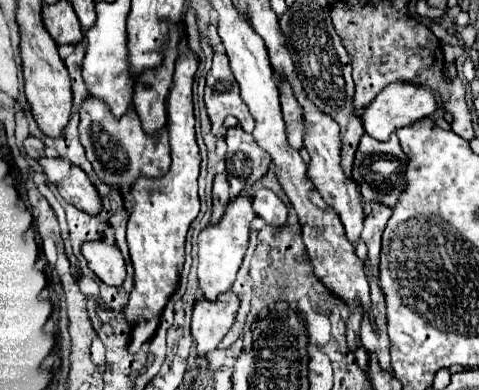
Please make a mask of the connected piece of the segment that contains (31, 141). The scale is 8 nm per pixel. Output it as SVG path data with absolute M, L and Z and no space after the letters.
M29 136L25 142L23 142L23 146L25 146L25 152L27 152L27 156L29 158L33 158L33 160L39 160L41 156L45 156L45 146L43 146L43 142L39 140L39 138L35 138L35 136Z

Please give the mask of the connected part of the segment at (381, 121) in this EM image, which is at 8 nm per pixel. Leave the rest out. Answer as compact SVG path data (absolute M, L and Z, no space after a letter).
M393 82L383 88L383 92L369 104L369 108L365 108L365 112L361 114L361 120L363 120L365 132L369 136L373 136L377 140L389 140L389 136L395 130L431 116L437 108L439 108L439 104L437 104L437 98L431 88L423 88L423 86L407 84L407 82Z

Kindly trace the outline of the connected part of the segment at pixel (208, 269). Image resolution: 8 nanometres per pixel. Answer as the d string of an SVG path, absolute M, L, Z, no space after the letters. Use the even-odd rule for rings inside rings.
M239 196L233 202L229 202L225 216L219 224L207 226L201 230L197 238L199 246L199 264L197 264L197 278L199 278L199 290L205 300L217 300L221 294L225 294L233 282L235 274L243 262L243 254L249 244L249 222L255 218L255 212L251 208L249 196Z

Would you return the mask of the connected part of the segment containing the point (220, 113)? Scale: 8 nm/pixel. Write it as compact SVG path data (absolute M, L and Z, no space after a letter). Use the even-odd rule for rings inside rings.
M213 52L213 66L205 82L205 106L211 120L211 132L215 138L225 136L223 120L229 114L235 116L241 124L245 124L247 132L255 128L255 120L247 104L239 96L237 82L229 70L227 56L223 52Z

